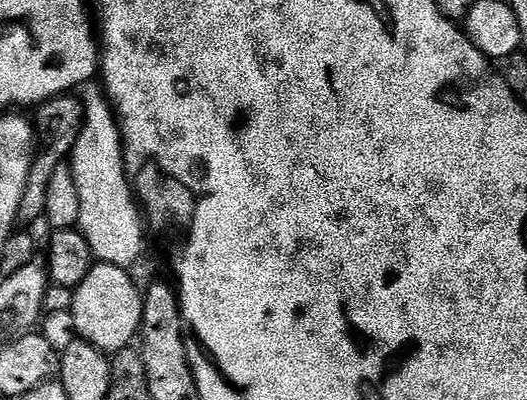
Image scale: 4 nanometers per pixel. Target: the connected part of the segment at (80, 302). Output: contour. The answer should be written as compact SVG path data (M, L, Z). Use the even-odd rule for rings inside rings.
M97 262L72 293L72 317L77 336L109 357L137 342L144 316L144 296L129 272L118 265Z

